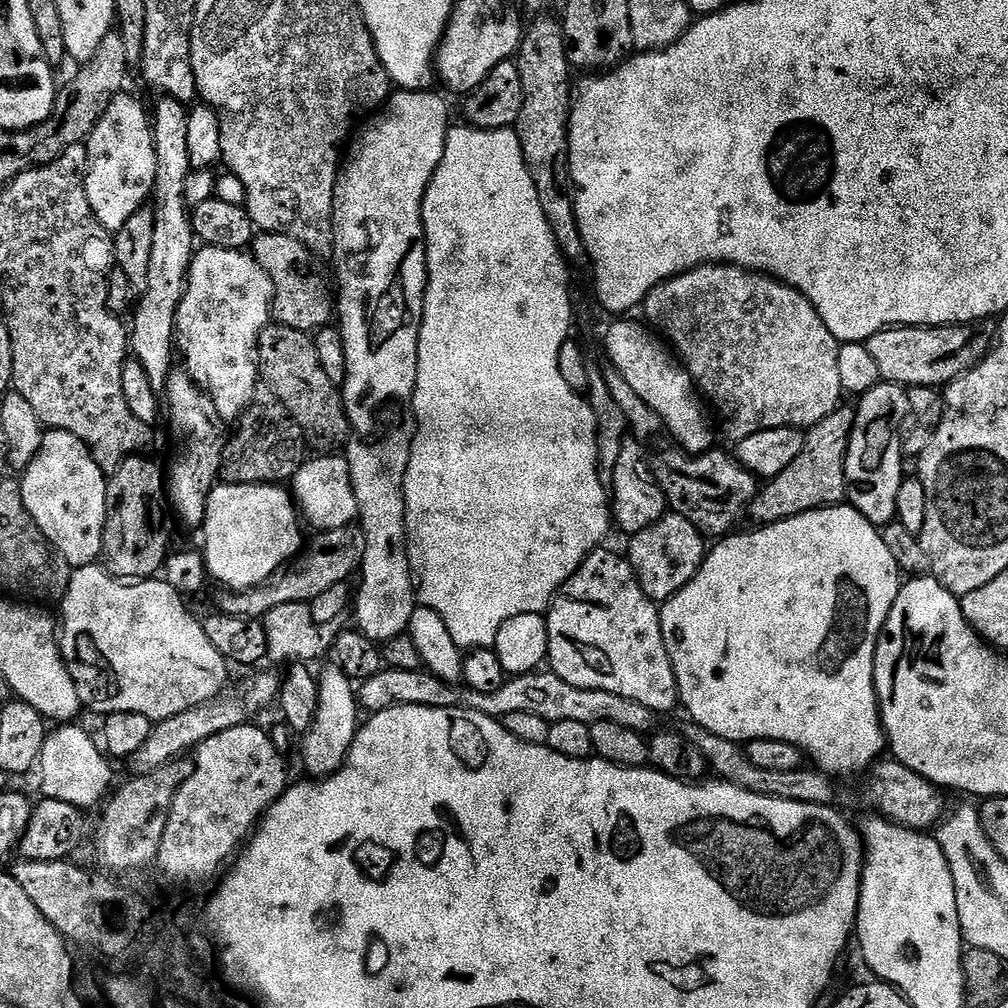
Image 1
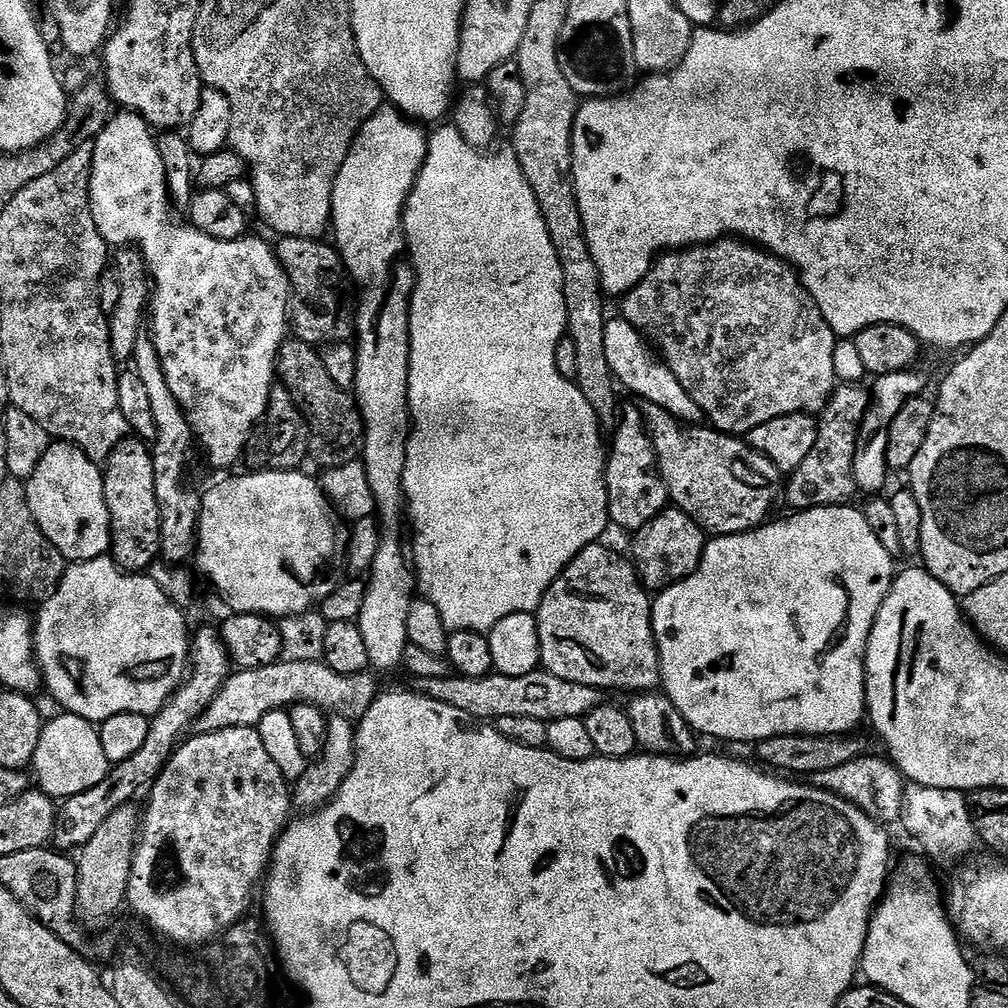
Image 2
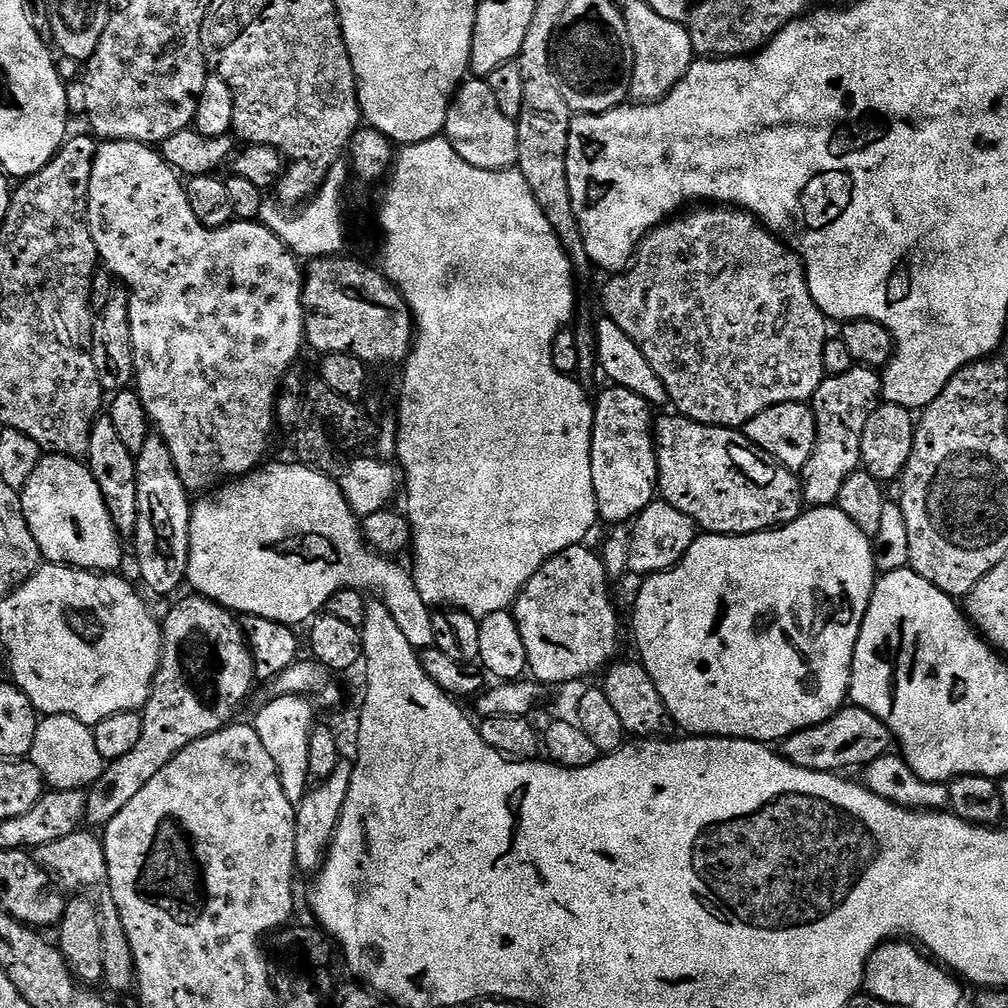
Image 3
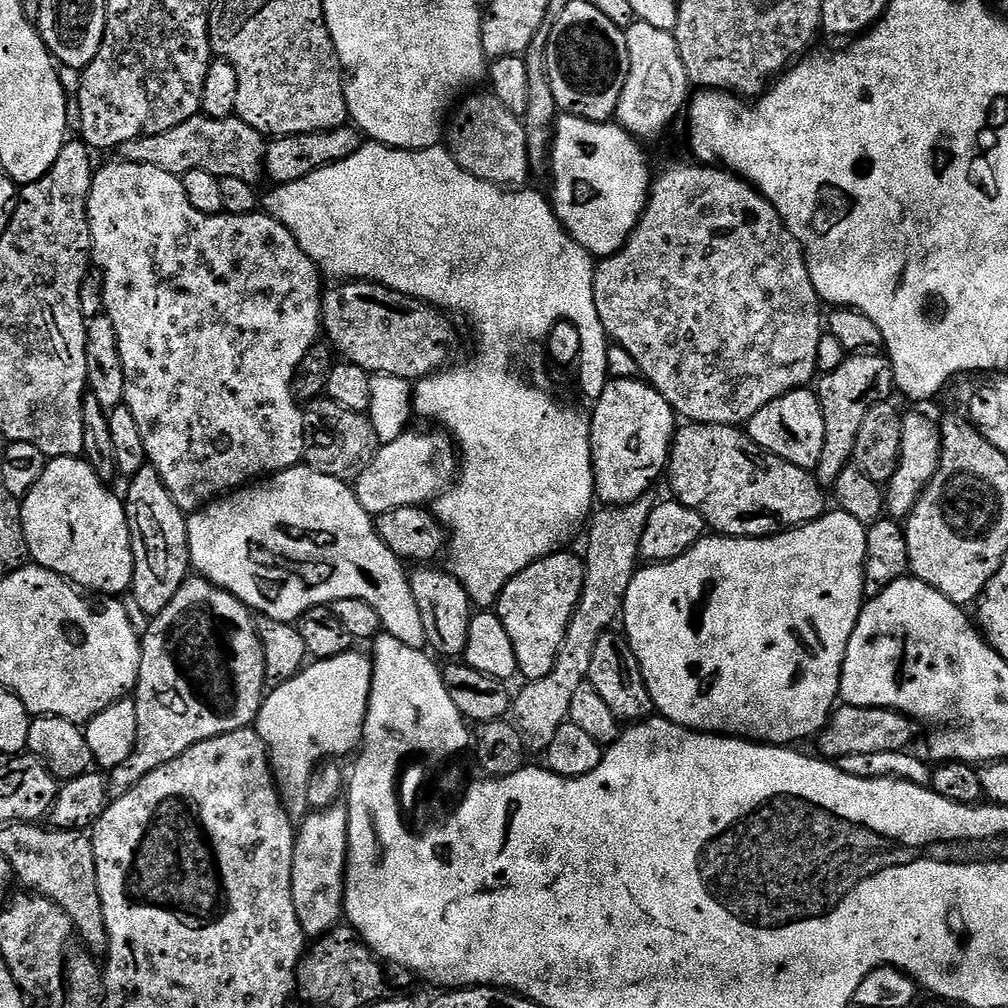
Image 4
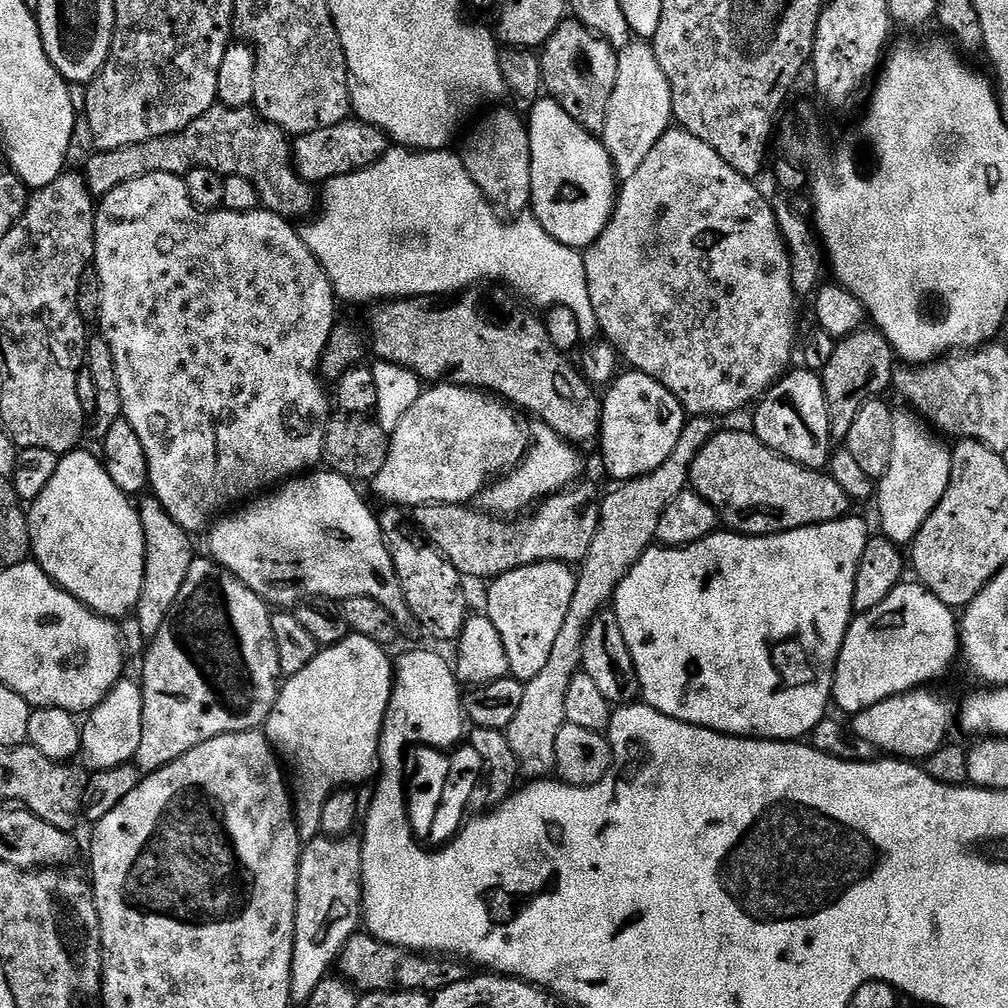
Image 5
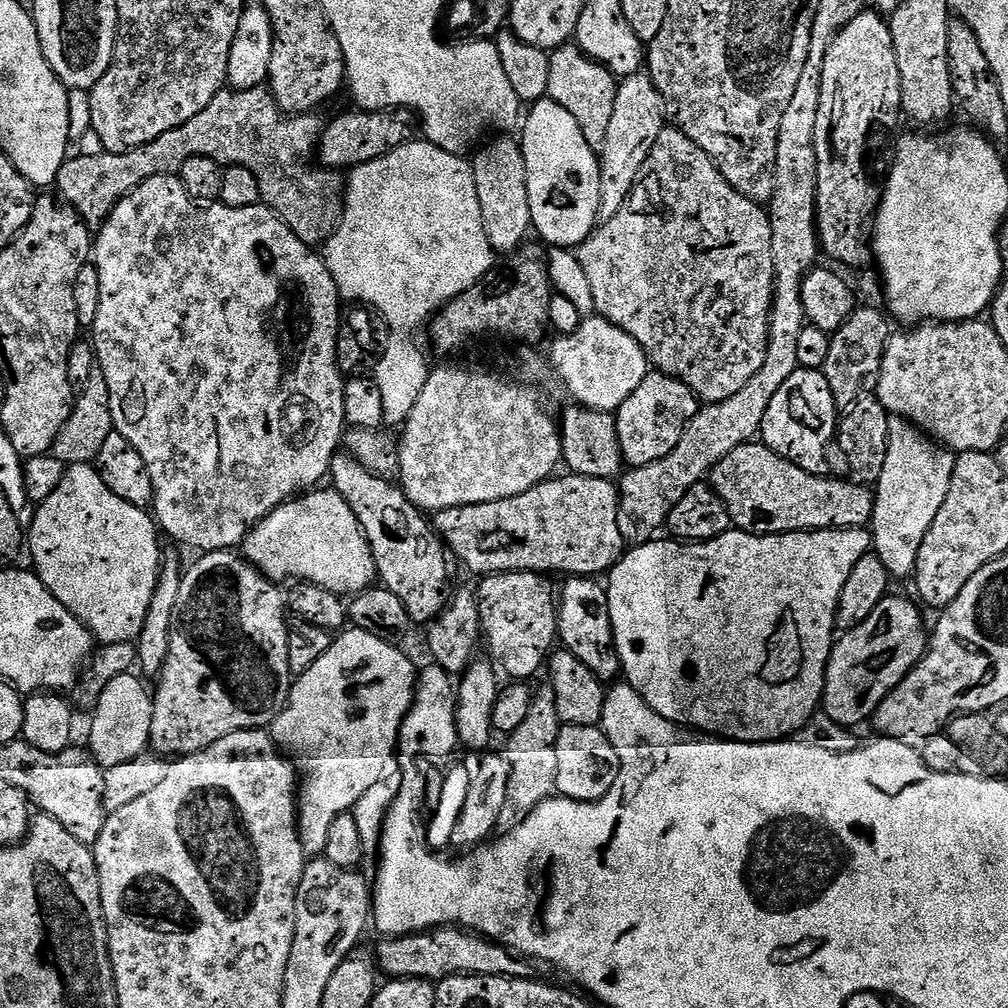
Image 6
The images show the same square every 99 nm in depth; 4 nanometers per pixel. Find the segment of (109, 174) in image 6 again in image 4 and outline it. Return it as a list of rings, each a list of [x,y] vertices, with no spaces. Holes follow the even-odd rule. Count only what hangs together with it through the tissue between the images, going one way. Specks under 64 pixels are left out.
[[[203,114],[182,122],[182,126],[174,126],[174,130],[166,130],[157,136],[143,136],[137,140],[131,140],[120,145],[118,152],[121,157],[130,162],[159,166],[170,174],[183,178],[190,170],[206,170],[215,176],[226,178],[242,178],[242,182],[253,186],[259,185],[261,178],[265,175],[266,169],[264,159],[268,154],[269,141],[254,126],[242,122],[240,117],[233,114],[224,120],[210,118]]]

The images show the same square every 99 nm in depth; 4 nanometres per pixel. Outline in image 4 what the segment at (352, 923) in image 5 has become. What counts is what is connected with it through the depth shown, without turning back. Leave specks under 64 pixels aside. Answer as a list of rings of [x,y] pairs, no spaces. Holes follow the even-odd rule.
[[[341,802],[329,808],[309,811],[299,821],[294,846],[294,870],[292,871],[292,893],[294,910],[305,937],[319,938],[341,923],[344,916],[344,872],[348,868],[348,806]]]

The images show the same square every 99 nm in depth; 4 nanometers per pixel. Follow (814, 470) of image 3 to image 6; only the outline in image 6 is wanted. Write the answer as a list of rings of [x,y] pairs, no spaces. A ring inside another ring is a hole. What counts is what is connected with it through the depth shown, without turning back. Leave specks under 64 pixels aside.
[[[864,306],[857,307],[848,321],[837,332],[831,333],[830,350],[822,371],[826,382],[830,382],[830,394],[834,394],[837,409],[850,409],[863,396],[875,393],[882,370],[884,348],[893,334],[894,324],[887,311],[879,312],[876,308]]]

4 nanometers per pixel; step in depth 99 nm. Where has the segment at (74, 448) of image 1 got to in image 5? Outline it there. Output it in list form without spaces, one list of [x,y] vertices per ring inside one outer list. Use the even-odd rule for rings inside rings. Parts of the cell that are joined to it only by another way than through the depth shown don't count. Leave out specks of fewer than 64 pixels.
[[[84,451],[68,452],[60,457],[58,470],[54,470],[54,478],[50,478],[46,490],[42,490],[42,494],[38,494],[38,498],[31,501],[26,512],[28,537],[32,543],[30,556],[35,563],[39,564],[41,570],[52,579],[53,584],[57,584],[59,588],[69,592],[75,600],[82,601],[91,612],[97,612],[99,616],[109,618],[117,618],[116,616],[124,618],[135,609],[142,594],[142,582],[144,581],[144,531],[142,530],[142,522],[140,521],[137,505],[129,497],[125,496],[122,490],[118,490],[118,486],[114,486],[114,482],[110,482],[110,474],[106,474],[103,459],[99,455],[91,456],[90,453]]]

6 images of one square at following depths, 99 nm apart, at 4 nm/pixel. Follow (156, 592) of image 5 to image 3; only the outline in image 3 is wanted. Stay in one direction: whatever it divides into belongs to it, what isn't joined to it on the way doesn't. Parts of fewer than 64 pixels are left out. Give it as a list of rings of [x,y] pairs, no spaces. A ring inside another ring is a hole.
[[[150,434],[146,438],[146,446],[142,446],[140,452],[135,453],[136,468],[137,468],[137,524],[134,535],[134,542],[136,542],[136,564],[140,567],[140,576],[144,579],[144,584],[152,592],[157,592],[160,596],[168,596],[176,587],[181,583],[185,583],[186,577],[188,575],[188,547],[190,546],[190,522],[193,505],[188,502],[190,500],[190,493],[184,488],[184,483],[182,478],[178,478],[178,470],[174,466],[174,458],[170,456],[170,450],[166,446],[164,439],[159,436],[159,434]]]

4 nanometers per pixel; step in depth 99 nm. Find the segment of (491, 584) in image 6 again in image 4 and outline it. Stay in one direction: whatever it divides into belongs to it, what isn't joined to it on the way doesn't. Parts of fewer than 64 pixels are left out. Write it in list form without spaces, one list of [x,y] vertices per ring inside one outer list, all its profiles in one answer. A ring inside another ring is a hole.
[[[557,550],[535,560],[500,592],[494,611],[514,642],[516,668],[525,681],[546,678],[554,670],[566,632],[584,590],[585,561],[569,550]]]

